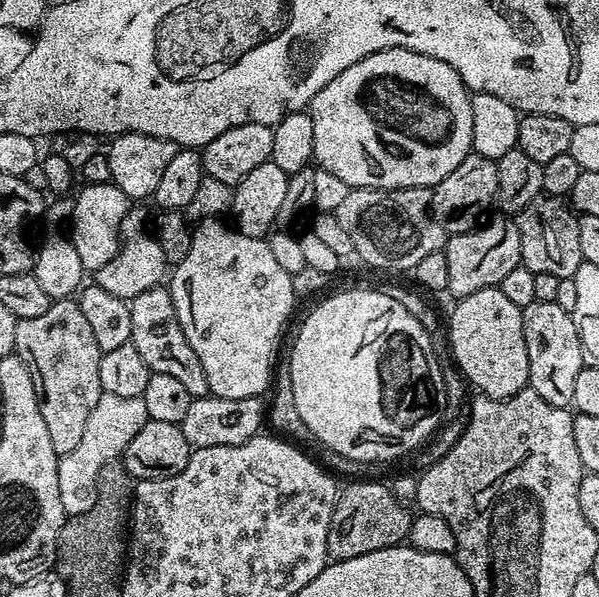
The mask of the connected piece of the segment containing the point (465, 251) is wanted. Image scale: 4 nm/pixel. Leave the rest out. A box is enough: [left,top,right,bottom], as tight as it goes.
[444,219,521,298]

